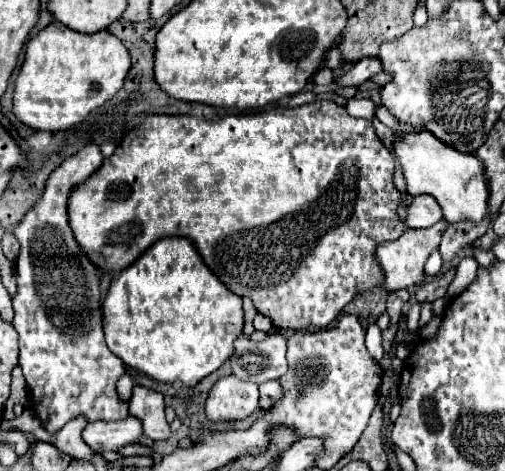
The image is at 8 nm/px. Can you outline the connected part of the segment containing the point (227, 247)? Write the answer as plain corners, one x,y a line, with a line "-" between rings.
314,100
296,108
278,108
266,110
258,114
226,114
216,120
196,120
194,116
148,116
138,128
134,128
114,150
110,158
104,160
102,168
98,168
84,184
80,184
68,202
70,226
74,228
76,240
86,250
86,256
100,266
102,270
124,270
130,266
144,250
148,250
154,242
168,236
184,236
194,242
206,266
230,288
234,294
242,298
250,298
254,308
268,316
278,328
326,328
330,326
342,308
350,304
358,294
368,292
372,288
382,288
384,272
376,262
376,248
380,242
396,240
404,230
404,222
398,218
400,192
394,182
394,162
382,140
376,136
370,120
354,118
346,114
344,104
336,104
332,100

